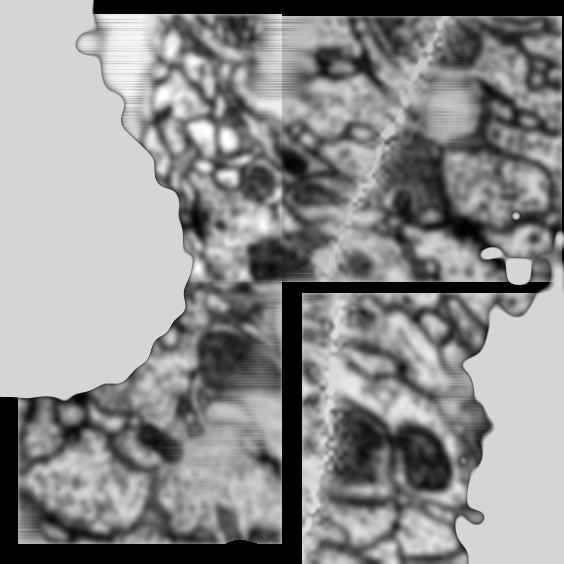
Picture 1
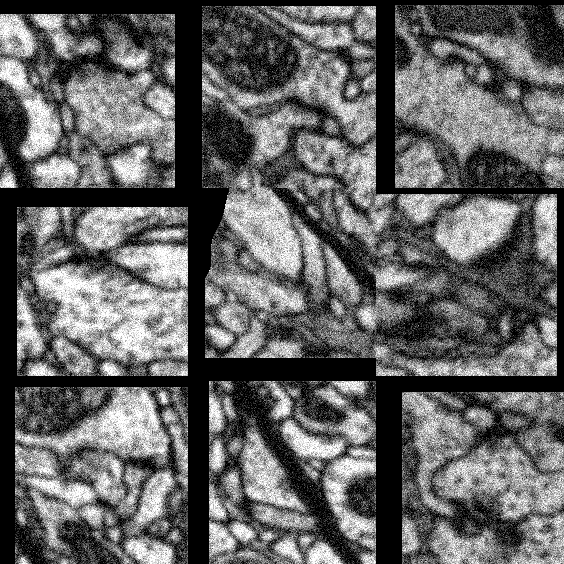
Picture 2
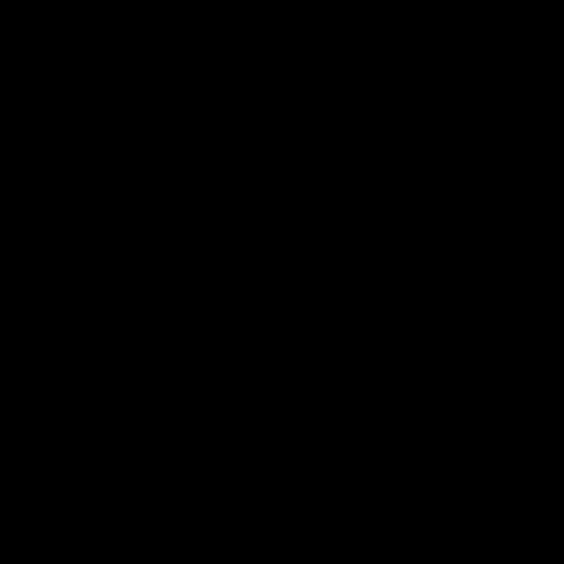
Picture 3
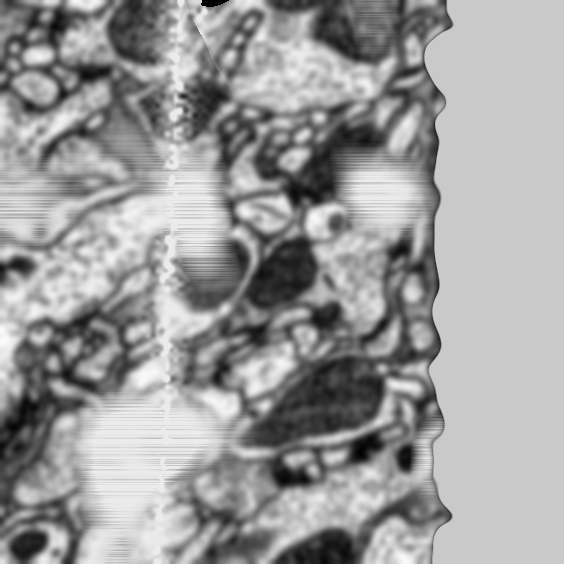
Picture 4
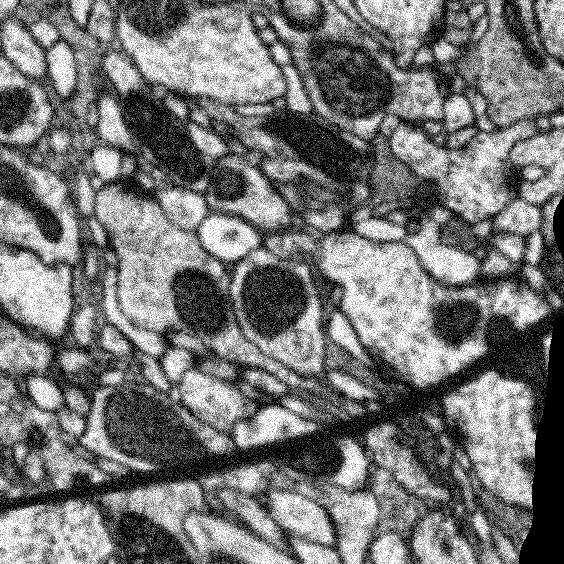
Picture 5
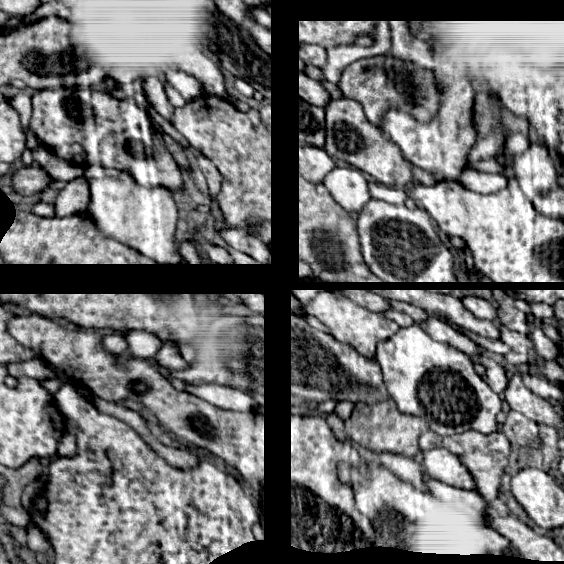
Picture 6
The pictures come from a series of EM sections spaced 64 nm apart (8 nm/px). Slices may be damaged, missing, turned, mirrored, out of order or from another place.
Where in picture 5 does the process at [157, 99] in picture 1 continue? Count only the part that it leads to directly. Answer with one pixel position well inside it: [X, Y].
[60, 63]

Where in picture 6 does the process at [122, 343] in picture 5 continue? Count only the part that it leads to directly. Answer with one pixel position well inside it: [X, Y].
[219, 255]

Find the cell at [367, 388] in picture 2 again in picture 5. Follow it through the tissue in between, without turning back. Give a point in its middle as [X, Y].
[206, 141]

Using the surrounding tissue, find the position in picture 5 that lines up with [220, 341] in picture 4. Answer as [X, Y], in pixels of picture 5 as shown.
[251, 365]

